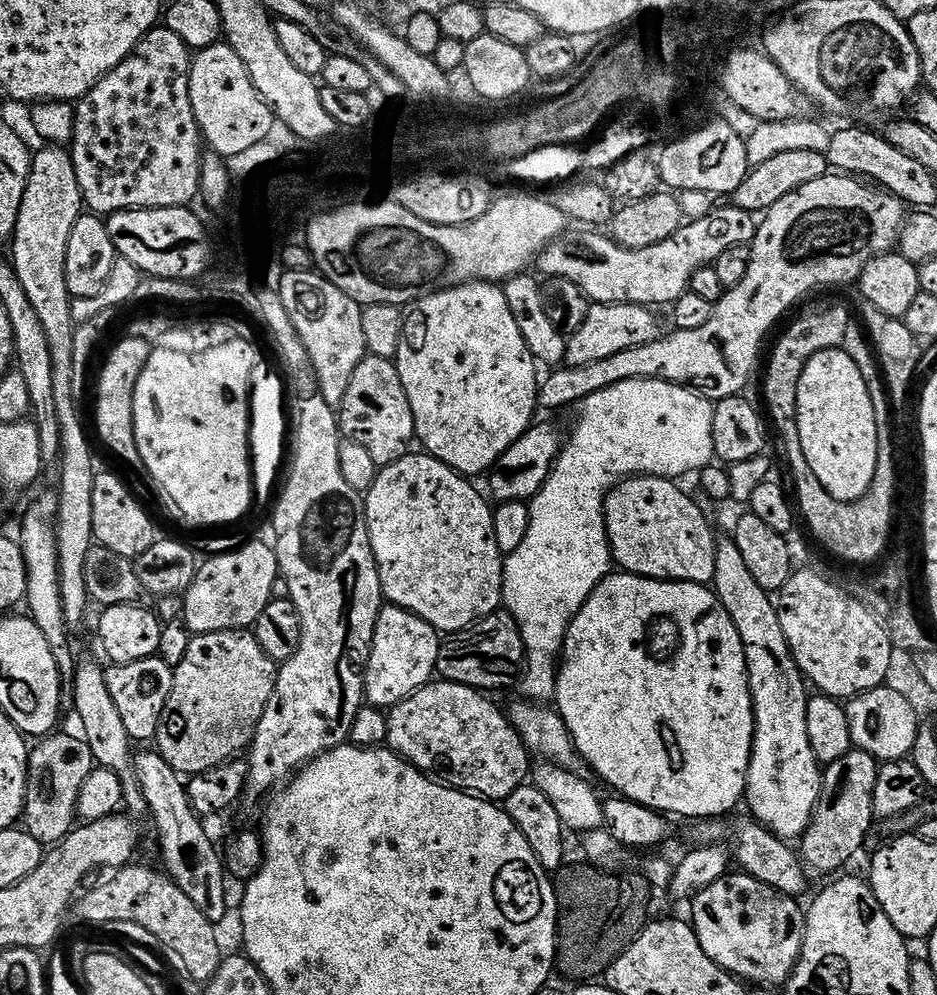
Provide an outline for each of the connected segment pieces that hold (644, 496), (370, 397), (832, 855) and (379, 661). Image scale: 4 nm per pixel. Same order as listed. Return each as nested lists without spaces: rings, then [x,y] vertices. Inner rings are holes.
[[[667,477],[628,478],[608,493],[604,518],[608,526],[608,543],[612,545],[615,563],[625,573],[646,576],[649,580],[671,580],[708,586],[716,579],[716,546],[718,536],[704,521],[703,510]]]
[[[365,355],[364,361],[356,367],[350,378],[346,394],[338,407],[338,428],[356,444],[364,447],[364,452],[376,466],[392,464],[409,455],[408,443],[413,443],[416,427],[402,378],[392,360]]]
[[[854,748],[845,756],[844,786],[838,796],[832,796],[817,809],[813,824],[804,833],[802,856],[809,866],[820,872],[834,872],[848,863],[863,846],[875,819],[872,808],[873,790],[879,776],[879,763],[872,755]]]
[[[395,606],[381,607],[376,617],[376,633],[362,668],[367,703],[375,709],[391,710],[424,685],[433,683],[432,675],[440,660],[440,640],[441,633],[413,612]]]

